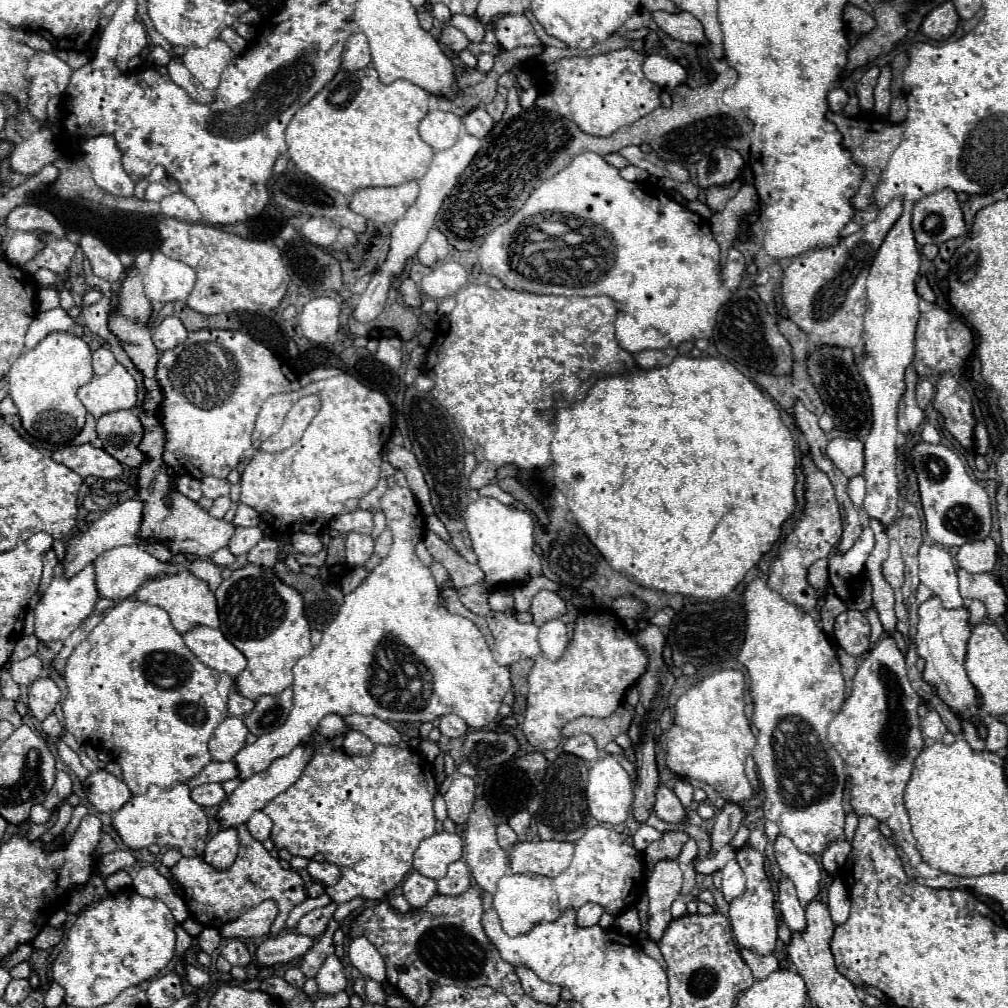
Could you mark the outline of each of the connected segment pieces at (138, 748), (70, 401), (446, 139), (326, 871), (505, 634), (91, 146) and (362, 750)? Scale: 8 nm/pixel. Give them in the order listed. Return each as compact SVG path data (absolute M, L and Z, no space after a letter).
M137 597L134 599L125 599L119 601L115 607L111 607L103 621L87 635L87 639L83 639L75 651L69 655L65 667L63 667L63 679L65 679L65 685L67 685L67 695L63 699L63 713L65 713L65 729L69 733L75 735L75 739L79 743L93 743L93 741L103 741L103 739L113 739L113 753L119 755L119 767L123 769L123 781L125 785L131 789L133 795L139 795L139 793L145 793L149 785L159 785L163 789L171 787L171 785L177 785L177 783L185 783L187 779L191 779L193 775L197 775L209 761L211 761L211 755L207 751L207 741L209 737L213 735L213 731L217 729L217 725L227 717L227 695L229 695L229 689L233 687L233 677L229 677L227 673L221 673L221 671L215 671L207 665L203 665L195 655L193 651L183 643L181 635L173 629L171 621L169 621L169 615L161 609L161 607L153 607L153 605L147 605L147 603L141 603Z
M53 331L37 347L25 351L9 369L9 395L19 409L19 417L27 433L51 445L69 443L85 423L87 409L77 399L77 389L93 379L89 345L69 333Z
M429 111L427 117L419 123L421 139L435 151L449 149L457 141L459 129L461 129L461 119L445 111Z
M309 861L309 865L307 865L307 871L309 871L309 875L313 877L313 879L317 879L317 881L321 881L321 883L325 883L325 885L335 885L337 881L339 881L339 877L341 877L341 873L339 873L339 867L335 867L333 863L317 863L317 861Z
M493 611L491 615L487 615L487 623L495 637L493 655L499 665L511 665L519 659L537 657L541 653L537 643L539 627L535 627L533 623L519 623L511 611Z
M99 135L95 139L87 139L81 143L83 159L91 169L93 181L107 193L115 197L131 197L133 195L133 179L125 173L121 165L121 153L115 145L115 139L109 135Z
M347 731L345 741L343 741L343 749L351 755L371 755L371 751L375 749L375 745L359 731Z

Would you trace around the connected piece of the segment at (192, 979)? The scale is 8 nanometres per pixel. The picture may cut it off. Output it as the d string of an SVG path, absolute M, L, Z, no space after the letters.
M187 965L187 967L185 967L185 973L186 979L189 979L189 983L191 983L193 987L201 987L201 985L209 983L209 975L207 975L205 971L199 971L197 967Z

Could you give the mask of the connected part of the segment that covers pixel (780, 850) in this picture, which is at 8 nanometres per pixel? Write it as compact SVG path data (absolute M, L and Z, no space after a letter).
M777 835L773 849L783 875L791 879L793 885L797 887L799 901L803 905L813 901L815 895L819 893L819 877L821 877L817 861L811 855L801 853L785 835Z

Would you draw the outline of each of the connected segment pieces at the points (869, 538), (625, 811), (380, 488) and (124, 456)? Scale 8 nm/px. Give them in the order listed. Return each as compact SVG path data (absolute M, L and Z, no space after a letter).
M867 527L859 535L853 549L849 549L847 553L839 553L839 551L831 553L829 581L835 587L835 593L843 601L847 601L851 597L851 581L855 581L861 575L861 571L865 569L865 559L873 551L873 547L875 547L873 531Z
M607 755L591 765L585 793L589 811L599 823L619 825L629 817L633 783L615 757Z
M379 479L377 487L359 499L359 509L377 511L377 509L379 509L379 499L383 497L385 491L387 491L387 481L385 481L385 479Z
M115 411L115 413L107 413L107 415L99 417L97 433L99 433L99 439L103 441L103 449L111 457L115 457L119 463L123 463L127 467L139 467L139 463L143 461L143 453L137 449L137 443L143 435L143 427L139 423L139 417L133 411Z

